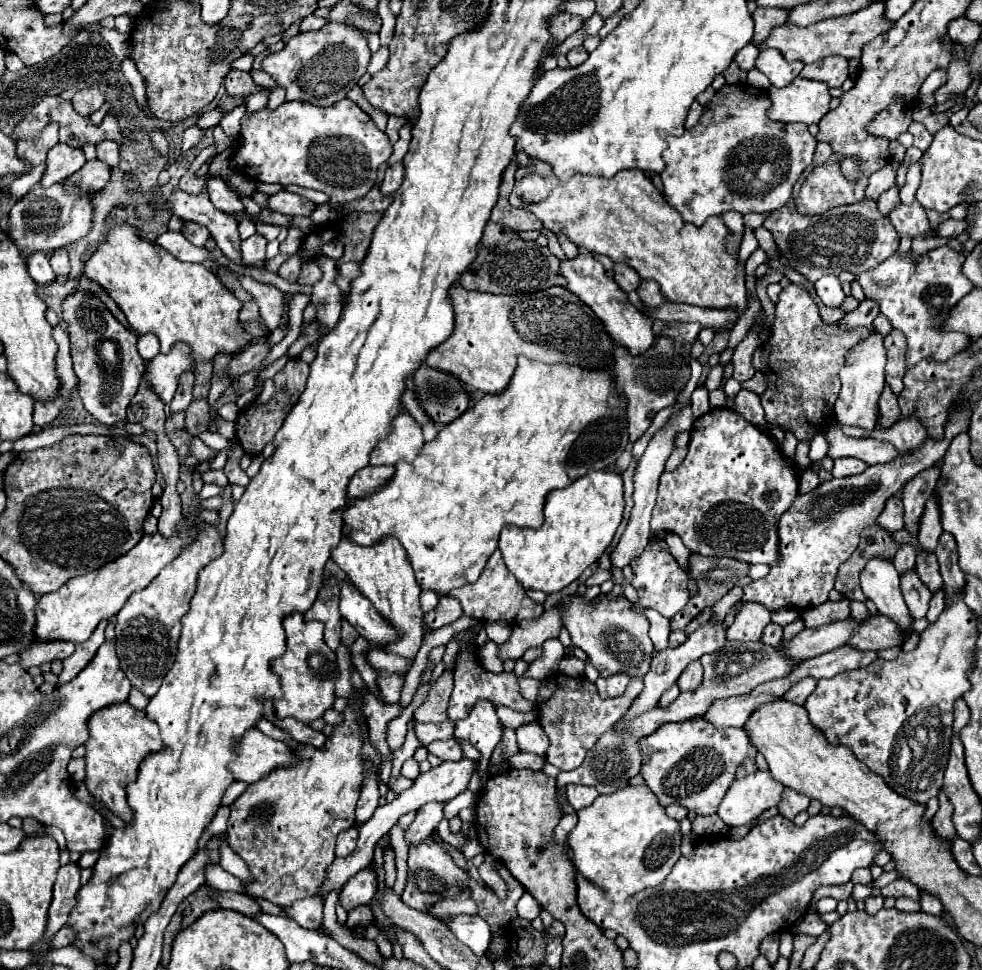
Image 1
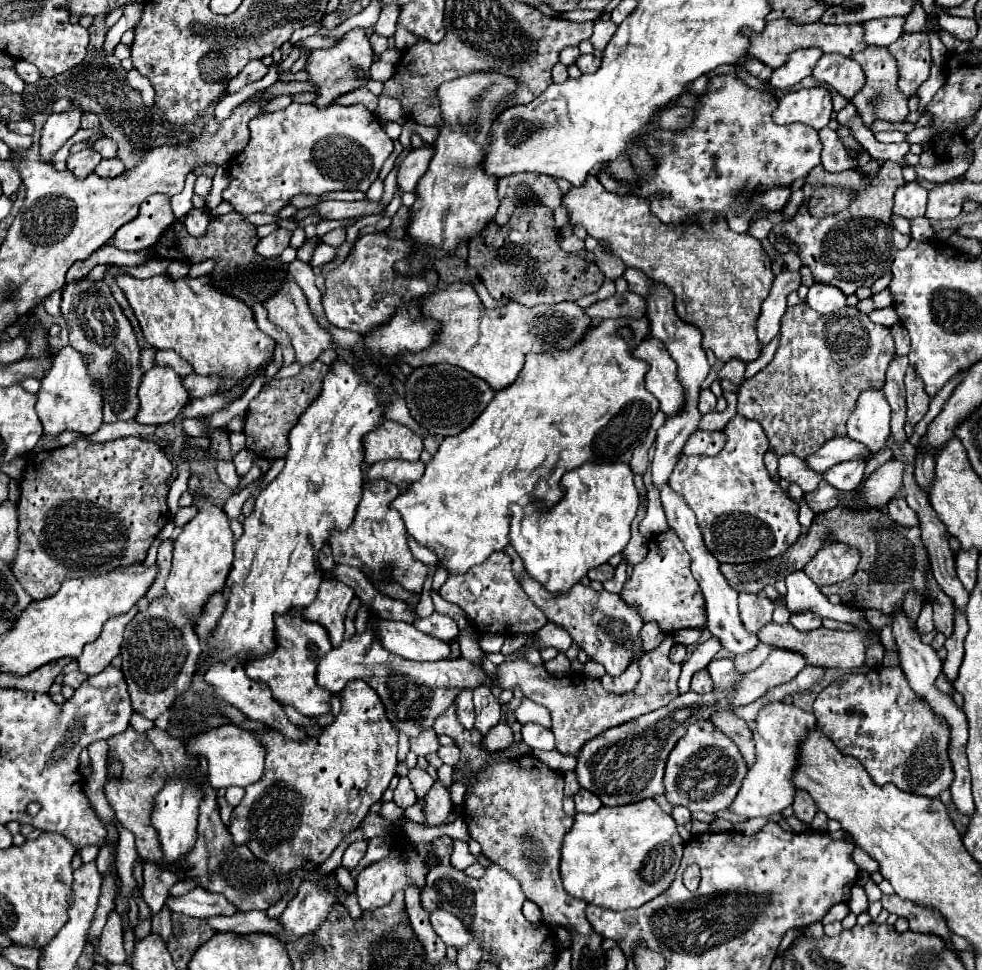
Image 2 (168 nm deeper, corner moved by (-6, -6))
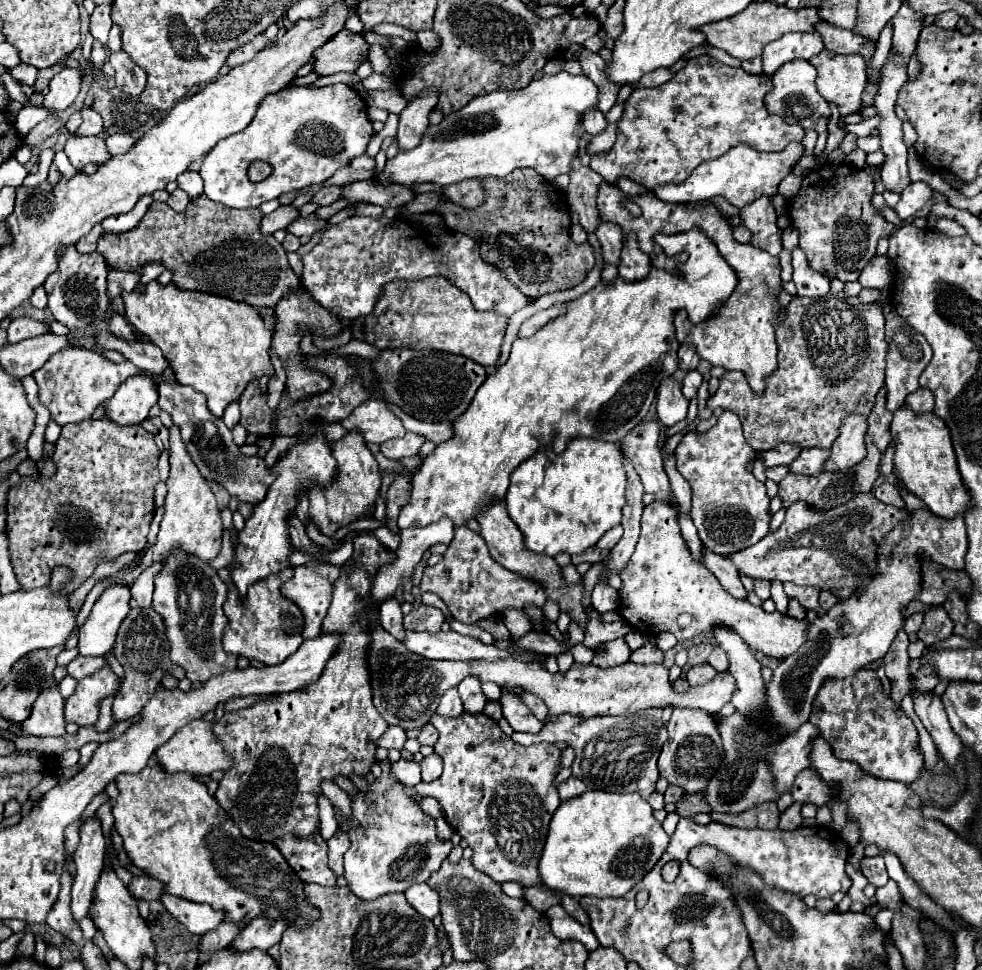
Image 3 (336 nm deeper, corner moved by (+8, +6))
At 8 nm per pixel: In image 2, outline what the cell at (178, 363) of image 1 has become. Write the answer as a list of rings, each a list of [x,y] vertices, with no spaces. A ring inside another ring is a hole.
[[[154,365],[144,373],[138,389],[140,409],[136,421],[146,425],[168,423],[188,403],[188,397],[188,389],[182,385],[182,377],[178,377],[174,369]]]

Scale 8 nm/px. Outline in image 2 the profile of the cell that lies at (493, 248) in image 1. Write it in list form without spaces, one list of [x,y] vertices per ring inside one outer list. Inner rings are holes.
[[[542,205],[518,209],[506,225],[490,223],[468,243],[468,265],[476,269],[494,299],[514,299],[526,307],[534,307],[576,301],[600,289],[604,281],[602,271],[594,263],[566,257],[558,247],[558,233],[554,233],[550,213],[552,211]]]

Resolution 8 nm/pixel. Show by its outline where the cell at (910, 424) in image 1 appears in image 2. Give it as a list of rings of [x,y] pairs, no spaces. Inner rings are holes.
[[[908,367],[906,371],[906,403],[907,403],[907,416],[905,423],[905,432],[908,437],[914,435],[914,427],[916,423],[926,415],[928,411],[928,403],[930,397],[924,391],[924,385],[920,381],[920,377],[916,377],[914,369]]]

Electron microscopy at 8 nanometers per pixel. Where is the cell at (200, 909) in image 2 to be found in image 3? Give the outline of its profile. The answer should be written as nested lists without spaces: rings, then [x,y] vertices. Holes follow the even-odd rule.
[[[132,877],[130,885],[128,885],[128,891],[134,899],[142,899],[142,901],[154,901],[154,899],[160,899],[160,895],[164,893],[162,889],[162,883],[158,879],[152,879],[152,877]]]

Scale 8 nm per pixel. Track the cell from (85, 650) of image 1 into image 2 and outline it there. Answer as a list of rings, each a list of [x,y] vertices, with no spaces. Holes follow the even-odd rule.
[[[138,607],[130,609],[130,613],[124,613],[120,617],[110,617],[110,621],[106,621],[98,641],[86,645],[82,657],[76,659],[78,671],[82,671],[86,675],[98,675],[118,655],[124,627],[130,623],[130,619],[136,613],[138,613]]]

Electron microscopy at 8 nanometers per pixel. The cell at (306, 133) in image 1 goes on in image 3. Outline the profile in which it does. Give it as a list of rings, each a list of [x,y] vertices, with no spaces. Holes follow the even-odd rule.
[[[288,85],[272,97],[260,101],[260,109],[252,123],[208,151],[200,175],[204,179],[204,193],[226,207],[260,207],[264,201],[330,179],[336,169],[348,165],[354,157],[366,151],[374,135],[372,123],[366,115],[364,99],[348,85]],[[252,161],[266,161],[274,167],[272,175],[260,183],[248,179],[248,165]]]

